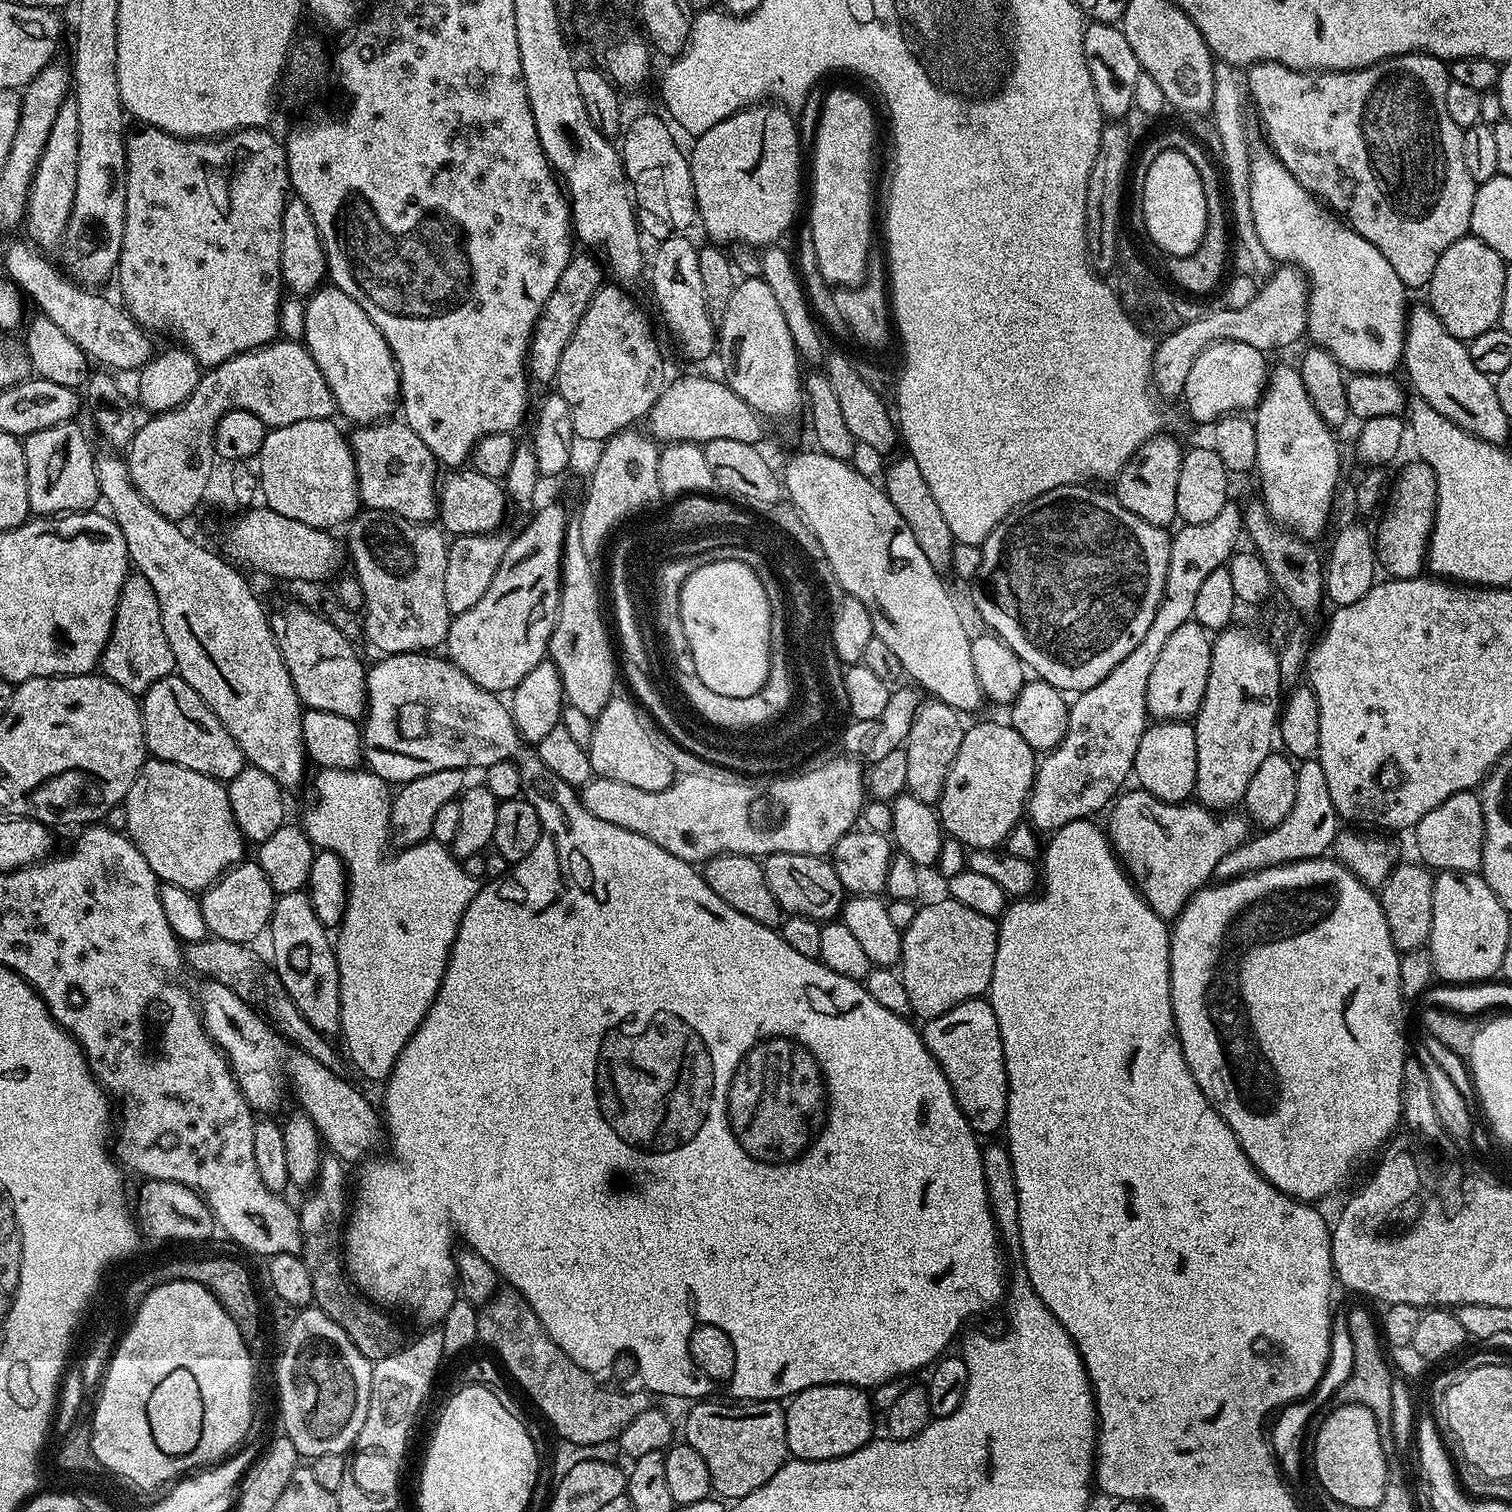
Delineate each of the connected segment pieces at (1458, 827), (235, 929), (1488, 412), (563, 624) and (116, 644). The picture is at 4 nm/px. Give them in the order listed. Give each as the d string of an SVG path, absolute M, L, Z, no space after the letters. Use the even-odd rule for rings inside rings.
M1475 791L1450 794L1416 823L1416 852L1419 863L1440 872L1480 872L1484 845L1482 802Z
M245 858L223 872L211 886L203 889L199 902L202 916L213 937L226 939L227 942L251 945L255 936L265 935L277 897L266 874L262 874L260 863L255 859Z
M1413 303L1408 309L1402 368L1408 371L1411 391L1434 406L1442 418L1450 418L1450 422L1486 442L1507 445L1510 418L1498 403L1493 377L1482 374L1482 370L1470 362L1467 343L1454 338L1427 303Z
M569 527L564 536L564 557L560 563L560 609L554 634L548 643L548 656L562 678L565 701L576 711L573 713L584 718L597 716L617 691L618 656L613 641L612 644L608 641L608 628L600 613L600 588L592 577L592 564L586 550L582 550L579 527Z
M130 574L124 580L110 638L104 653L100 655L98 668L109 680L122 686L122 690L133 694L147 692L150 686L154 686L154 682L176 672L176 659L170 650L166 630L162 630L158 594L154 594L154 586L150 586L150 582L146 582L142 575Z

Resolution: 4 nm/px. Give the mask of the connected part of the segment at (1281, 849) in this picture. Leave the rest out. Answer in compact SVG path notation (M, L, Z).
M1319 759L1301 761L1297 765L1294 807L1286 818L1274 828L1260 832L1256 838L1251 837L1238 845L1230 854L1226 854L1215 866L1213 877L1220 882L1232 880L1234 877L1245 876L1246 873L1257 872L1260 869L1272 868L1274 864L1289 864L1291 861L1305 859L1319 859L1332 847L1340 830L1340 819L1334 810L1334 804L1330 799L1329 783L1326 780L1325 771Z

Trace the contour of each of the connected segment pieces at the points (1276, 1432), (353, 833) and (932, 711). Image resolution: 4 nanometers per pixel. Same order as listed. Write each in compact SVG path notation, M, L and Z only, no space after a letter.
M1344 1314L1333 1315L1332 1318L1332 1345L1328 1355L1328 1365L1318 1382L1318 1386L1303 1400L1293 1400L1292 1403L1284 1405L1279 1409L1276 1421L1270 1424L1270 1447L1272 1455L1282 1473L1283 1479L1288 1482L1300 1480L1304 1476L1304 1464L1306 1468L1306 1448L1304 1452L1304 1436L1308 1432L1308 1424L1312 1415L1325 1407L1335 1397L1338 1386L1350 1378L1350 1370L1354 1366L1354 1342L1350 1342L1350 1330L1348 1329L1348 1318Z
M320 768L316 776L316 804L312 804L304 812L302 827L310 838L313 846L320 850L336 852L338 858L344 860L344 866L348 869L348 909L344 912L344 919L338 925L338 931L334 936L334 947L337 960L337 972L340 975L340 1032L348 1043L348 1052L351 1063L360 1067L360 1072L368 1080L387 1081L388 1075L396 1064L398 1054L406 1046L406 1042L416 1033L418 1026L428 1016L432 1008L434 998L440 989L440 983L444 977L444 971L448 965L448 956L458 934L458 926L462 922L462 914L466 914L466 906L476 897L478 880L466 874L461 861L453 856L445 845L436 843L429 838L420 844L409 844L399 849L397 856L388 856L387 848L390 845L390 810L392 809L393 793L390 791L388 781L376 776L370 770L357 770L347 768Z
M928 698L919 705L916 717L905 740L906 784L905 789L911 796L933 805L939 801L945 788L946 776L957 757L958 747L966 731L965 717L946 702Z

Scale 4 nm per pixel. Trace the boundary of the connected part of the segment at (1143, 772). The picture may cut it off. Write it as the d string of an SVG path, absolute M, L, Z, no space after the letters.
M1161 720L1149 723L1148 729L1142 734L1142 742L1138 742L1138 754L1134 754L1132 771L1134 780L1140 783L1137 785L1154 798L1165 800L1171 804L1183 804L1191 801L1196 790L1196 775L1198 774L1195 727L1182 720Z

